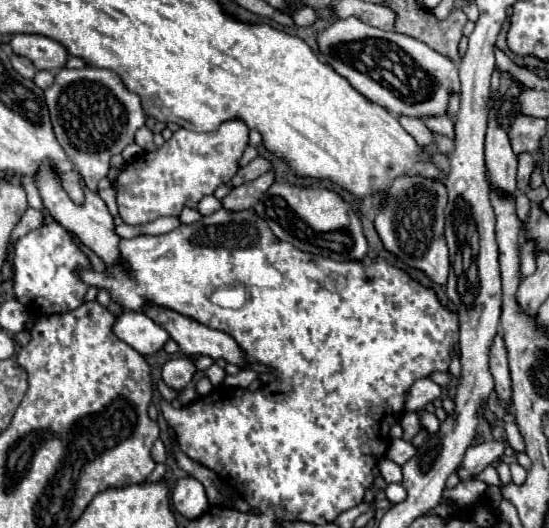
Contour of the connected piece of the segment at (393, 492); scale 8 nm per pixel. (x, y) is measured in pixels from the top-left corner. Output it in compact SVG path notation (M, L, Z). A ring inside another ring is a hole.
M399 483L389 485L389 487L385 489L385 493L387 493L387 499L389 499L391 503L401 503L401 501L407 499L407 491L405 491L403 485L399 485Z

